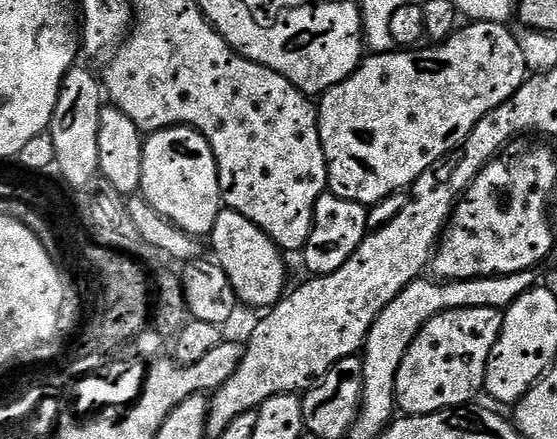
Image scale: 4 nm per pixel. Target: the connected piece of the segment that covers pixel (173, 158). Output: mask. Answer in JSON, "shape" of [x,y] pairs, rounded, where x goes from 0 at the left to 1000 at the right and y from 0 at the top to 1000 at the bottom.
{"shape":[[[305,287],[262,308],[253,374],[253,446],[291,497],[352,538],[377,535],[397,476],[393,394],[375,319],[343,287]]]}

